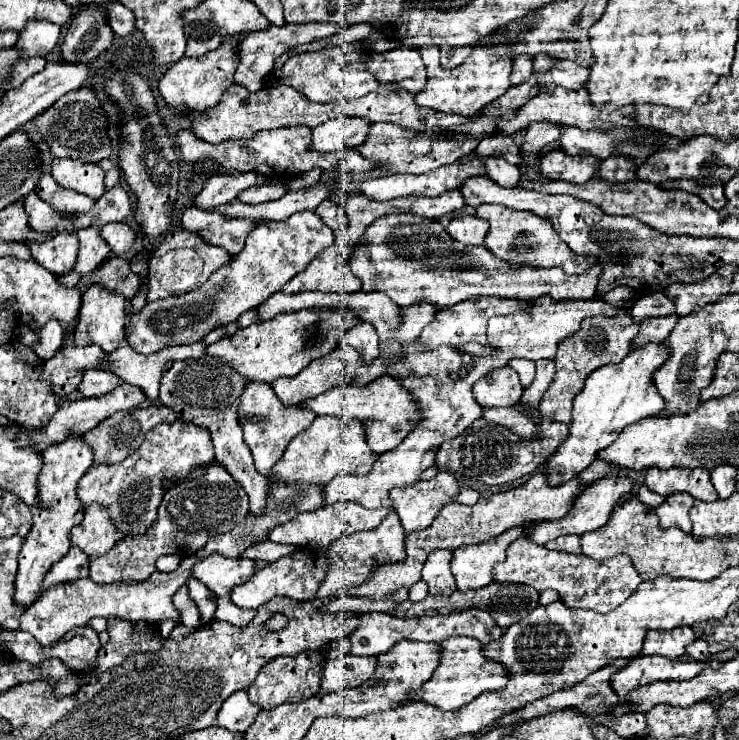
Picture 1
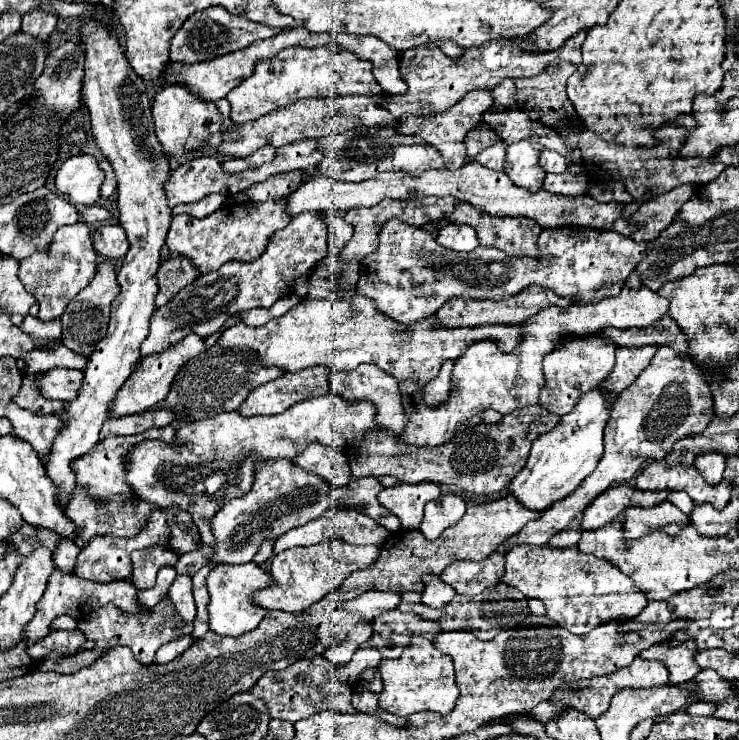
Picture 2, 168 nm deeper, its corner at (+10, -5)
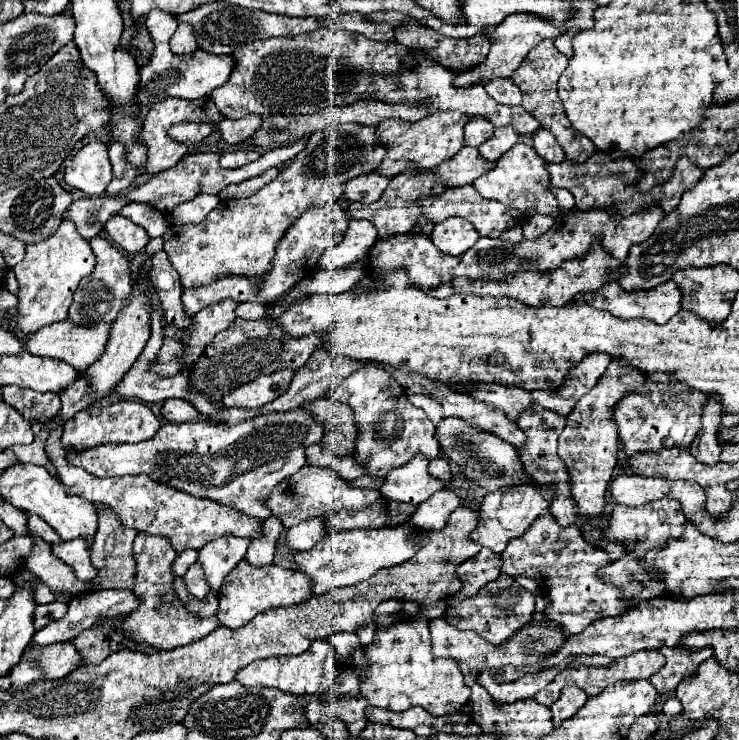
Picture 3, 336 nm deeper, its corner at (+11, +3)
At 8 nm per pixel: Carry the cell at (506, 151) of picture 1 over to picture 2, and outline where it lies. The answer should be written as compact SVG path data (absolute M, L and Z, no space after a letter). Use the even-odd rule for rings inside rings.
M480 124L480 126L476 126L472 132L468 132L468 136L466 136L466 140L484 140L484 142L480 142L480 146L482 148L486 148L486 146L494 146L496 142L500 142L500 138L496 136L496 132L490 128L490 126L486 126L486 124Z

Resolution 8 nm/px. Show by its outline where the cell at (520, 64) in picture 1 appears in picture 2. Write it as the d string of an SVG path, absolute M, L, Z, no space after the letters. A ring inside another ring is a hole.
M506 78L502 80L494 90L492 90L492 98L494 98L494 104L496 106L514 106L516 104L516 86L514 86L514 80Z

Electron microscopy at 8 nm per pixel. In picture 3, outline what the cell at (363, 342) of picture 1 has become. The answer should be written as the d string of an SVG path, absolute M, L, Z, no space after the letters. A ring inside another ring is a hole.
M367 364L365 368L359 368L337 388L329 390L327 396L351 406L357 424L353 458L357 458L357 464L365 468L367 476L385 480L393 468L401 468L401 464L407 464L415 454L423 454L427 460L439 456L435 424L421 408L409 404L405 390L379 366Z

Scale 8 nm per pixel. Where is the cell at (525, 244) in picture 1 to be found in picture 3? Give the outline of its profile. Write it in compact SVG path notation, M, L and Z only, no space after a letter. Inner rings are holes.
M465 184L461 188L449 188L441 196L419 198L419 206L423 208L423 216L427 220L431 220L433 224L437 224L445 218L451 218L451 216L461 216L461 218L467 218L481 236L489 236L489 238L499 238L503 230L509 230L521 222L519 210L509 208L509 206L495 202L495 200L485 200L481 194L475 192L475 188L471 184Z

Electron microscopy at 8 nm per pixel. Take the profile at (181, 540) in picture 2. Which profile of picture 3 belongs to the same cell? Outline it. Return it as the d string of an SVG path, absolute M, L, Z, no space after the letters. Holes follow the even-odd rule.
M55 428L51 436L45 442L45 452L51 464L59 472L59 480L67 486L69 494L77 494L81 498L87 498L93 504L105 502L111 510L117 512L121 522L129 528L135 528L137 532L145 534L159 534L171 540L173 548L177 552L183 552L187 548L201 550L207 542L221 538L221 536L239 536L239 538L249 538L255 540L263 534L263 520L249 518L243 512L237 512L235 508L217 504L215 500L209 498L197 498L189 496L185 492L179 492L173 486L167 484L157 484L155 480L149 480L145 474L137 476L121 476L121 478L97 478L89 474L85 468L71 466L65 460L65 448L61 446L61 432L63 428Z

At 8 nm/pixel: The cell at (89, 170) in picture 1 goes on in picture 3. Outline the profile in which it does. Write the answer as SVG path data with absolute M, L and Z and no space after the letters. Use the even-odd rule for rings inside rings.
M89 142L83 146L65 168L65 182L89 196L105 194L111 176L107 144L103 142Z

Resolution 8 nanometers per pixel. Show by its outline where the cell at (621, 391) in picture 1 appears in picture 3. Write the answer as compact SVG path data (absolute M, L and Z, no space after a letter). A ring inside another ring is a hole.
M537 484L521 486L521 488L517 486L505 492L497 490L487 494L479 506L479 526L471 532L473 542L491 548L495 554L503 554L507 548L507 542L511 538L521 536L537 520L537 516L551 506L551 498L553 498L553 490Z

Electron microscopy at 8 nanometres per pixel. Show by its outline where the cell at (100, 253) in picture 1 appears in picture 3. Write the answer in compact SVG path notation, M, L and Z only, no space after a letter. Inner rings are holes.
M63 220L59 230L47 240L29 244L25 258L13 268L19 282L19 302L9 310L9 332L15 338L23 340L43 326L65 320L69 316L69 306L73 302L73 292L77 290L79 280L91 274L93 268L95 256L89 242L77 234L75 224L71 224L69 220Z

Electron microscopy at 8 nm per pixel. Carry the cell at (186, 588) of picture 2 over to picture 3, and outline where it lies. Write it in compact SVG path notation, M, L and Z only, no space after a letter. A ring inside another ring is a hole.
M195 562L187 574L185 574L185 582L187 582L187 588L189 592L195 596L195 598L205 598L209 594L209 584L207 584L207 578L205 578L205 572L201 568L199 562Z

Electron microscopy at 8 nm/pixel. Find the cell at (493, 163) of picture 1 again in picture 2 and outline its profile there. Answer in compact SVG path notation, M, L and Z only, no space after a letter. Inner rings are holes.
M496 144L496 146L490 146L486 150L482 150L478 156L476 156L476 162L480 162L482 166L490 168L490 170L496 170L496 172L502 172L504 170L504 156L506 156L506 144Z

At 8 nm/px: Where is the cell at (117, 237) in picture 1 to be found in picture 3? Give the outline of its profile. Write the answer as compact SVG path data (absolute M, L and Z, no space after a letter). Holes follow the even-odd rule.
M115 214L113 218L107 220L105 232L117 246L121 246L129 254L141 252L149 242L145 228L133 224L129 218L125 218L121 214Z

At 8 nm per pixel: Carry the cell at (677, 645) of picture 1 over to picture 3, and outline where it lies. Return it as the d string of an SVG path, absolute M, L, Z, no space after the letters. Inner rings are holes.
M661 648L659 652L665 656L667 662L659 672L655 672L649 678L649 682L661 694L673 692L677 688L677 684L681 684L681 680L697 674L697 668L701 662L705 662L707 658L713 656L711 648L693 650L693 652L685 650L685 648Z

